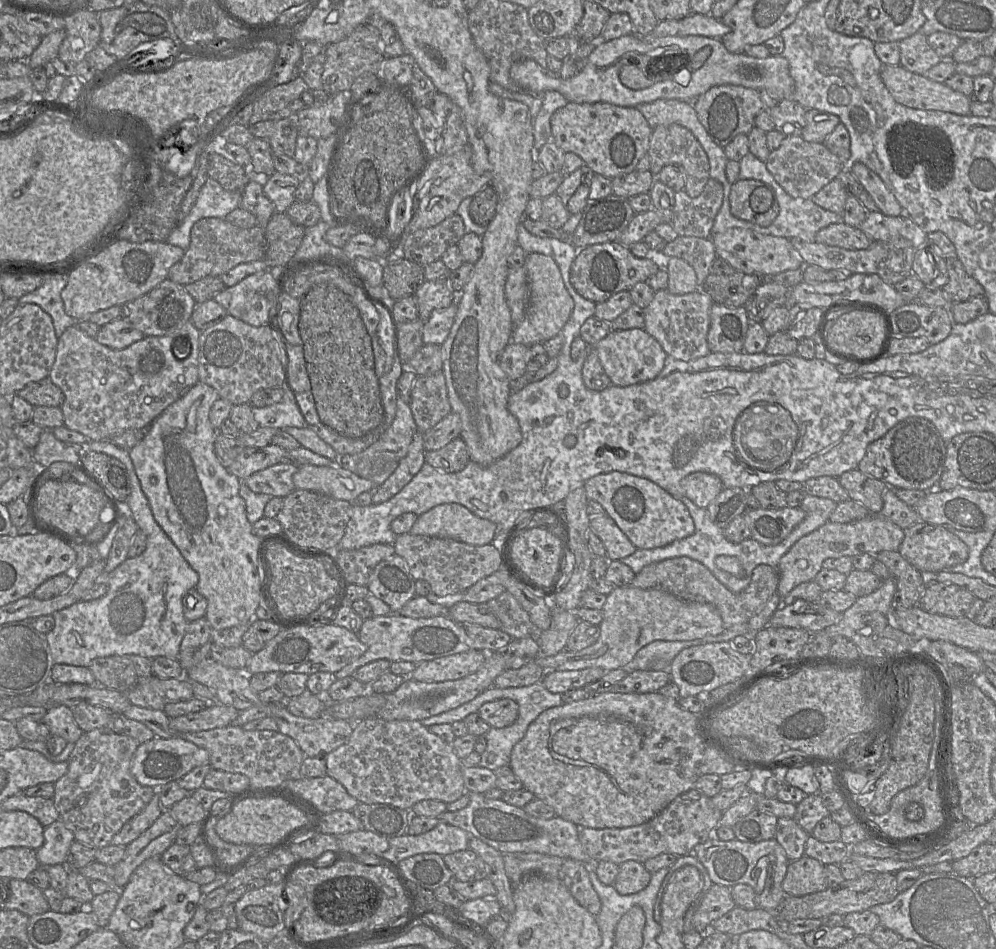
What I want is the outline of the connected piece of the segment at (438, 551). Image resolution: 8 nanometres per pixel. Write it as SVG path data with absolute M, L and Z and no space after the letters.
M405 533L397 535L395 554L402 557L416 580L427 581L432 593L446 596L465 592L479 580L497 572L504 564L504 556L494 545L474 546L447 538Z

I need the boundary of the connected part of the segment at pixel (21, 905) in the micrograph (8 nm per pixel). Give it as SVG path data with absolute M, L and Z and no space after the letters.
M12 879L7 883L10 890L5 909L18 910L27 916L34 916L50 910L43 891L26 880Z

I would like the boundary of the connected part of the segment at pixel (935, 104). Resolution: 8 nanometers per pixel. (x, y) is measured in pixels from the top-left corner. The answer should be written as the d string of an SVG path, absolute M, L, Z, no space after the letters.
M884 65L881 79L896 102L914 109L971 115L972 96L966 96L946 86L910 72L897 65Z

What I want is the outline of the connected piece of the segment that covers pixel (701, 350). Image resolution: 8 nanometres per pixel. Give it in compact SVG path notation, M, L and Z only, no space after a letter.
M667 290L654 293L651 303L644 310L644 330L655 338L667 355L677 360L690 361L706 356L709 352L707 335L710 327L710 309L714 302L703 291L696 290L684 295L671 294Z

